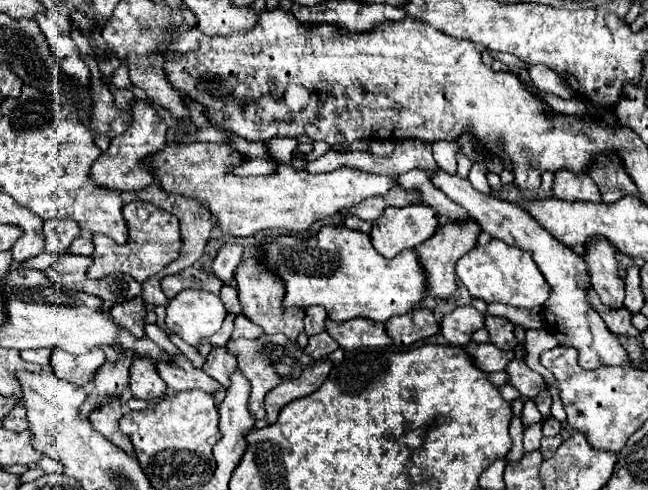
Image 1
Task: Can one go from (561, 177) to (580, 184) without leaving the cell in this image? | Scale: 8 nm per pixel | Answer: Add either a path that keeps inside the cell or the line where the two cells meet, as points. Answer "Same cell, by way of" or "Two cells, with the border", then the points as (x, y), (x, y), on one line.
Same cell, by way of (571, 177)

